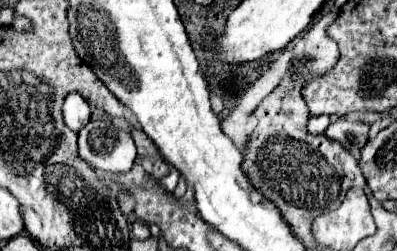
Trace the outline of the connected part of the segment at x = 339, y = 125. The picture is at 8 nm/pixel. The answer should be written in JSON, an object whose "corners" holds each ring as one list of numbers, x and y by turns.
{"corners":[[340,118,326,128,326,136,330,140,338,140,344,148,350,150,352,146,362,148,366,144,368,130,370,130,370,126,364,122,350,122,346,118]]}

